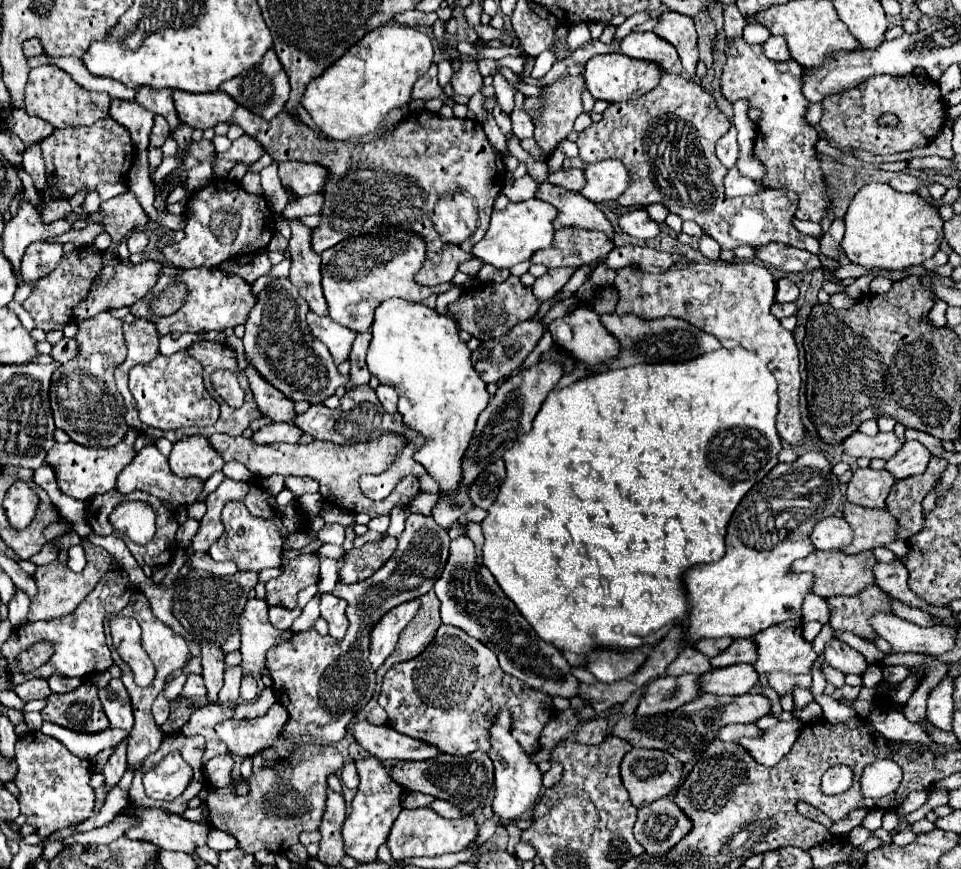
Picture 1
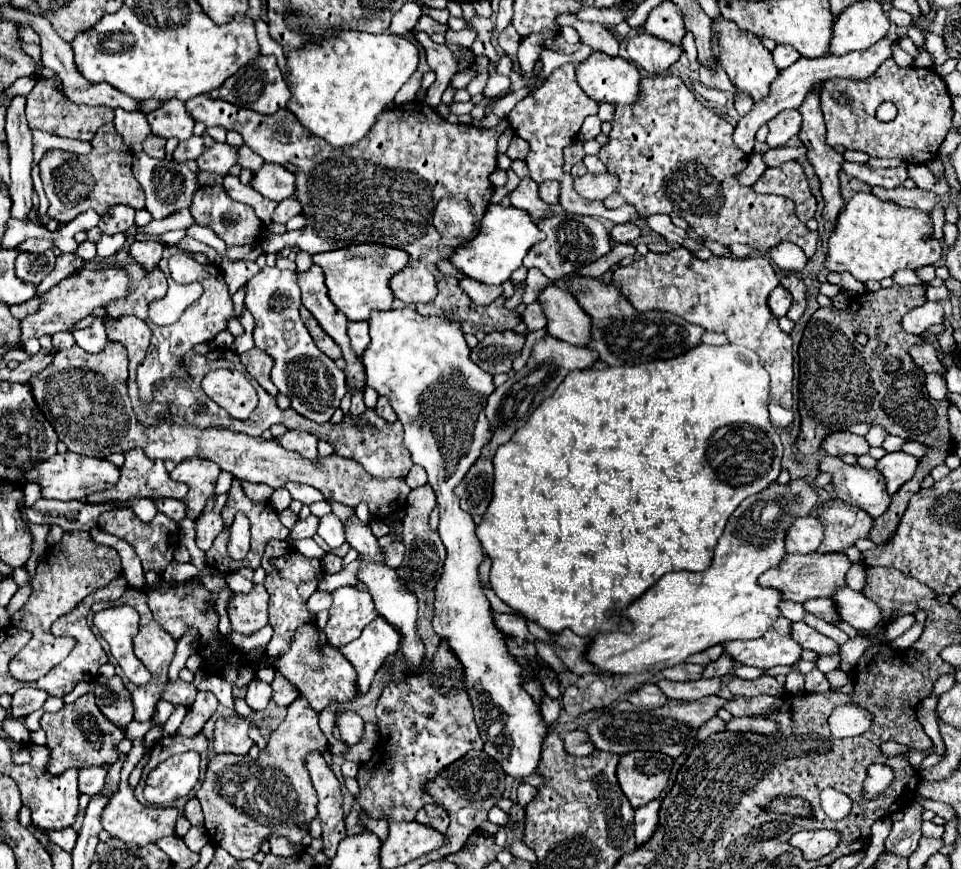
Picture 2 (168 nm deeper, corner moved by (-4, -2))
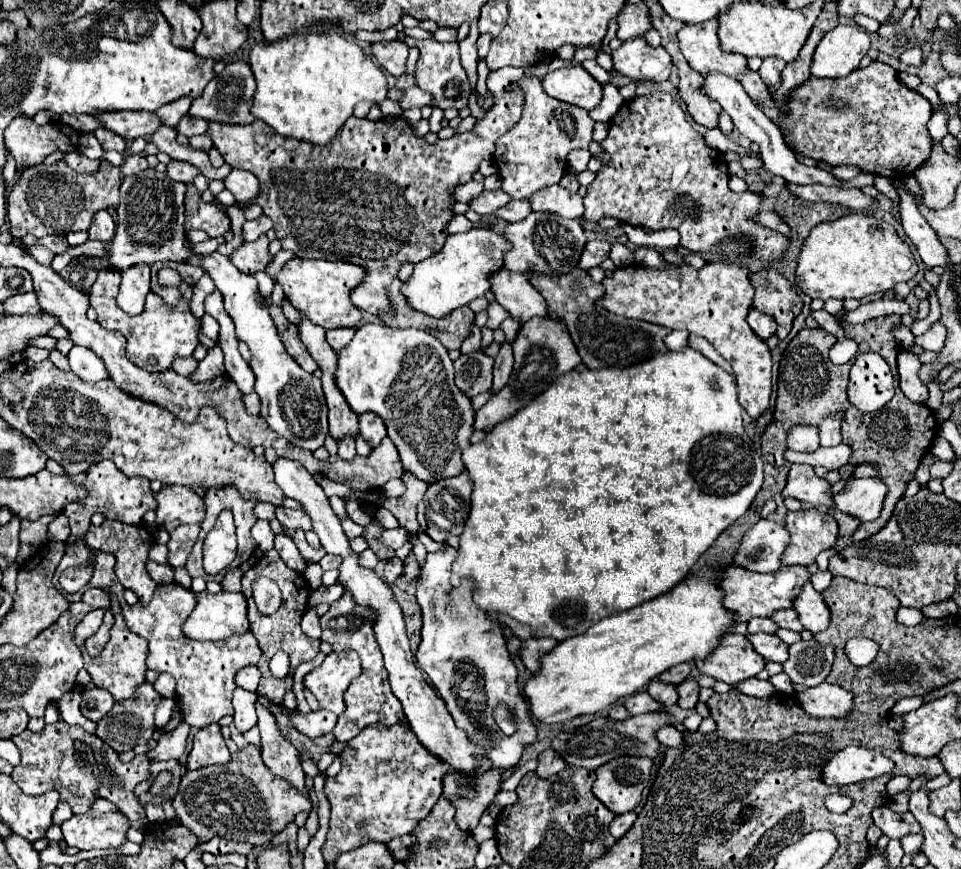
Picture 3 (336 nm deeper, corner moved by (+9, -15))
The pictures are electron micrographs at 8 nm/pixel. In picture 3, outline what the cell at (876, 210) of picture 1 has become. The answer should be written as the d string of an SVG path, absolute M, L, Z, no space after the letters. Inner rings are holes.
M849 213L845 217L839 217L835 221L819 223L811 229L809 237L803 243L799 265L797 265L797 287L809 295L811 299L863 299L865 295L879 293L885 289L893 289L899 281L909 281L919 271L919 265L911 253L911 247L907 241L903 241L895 227L887 221L875 219L871 215L863 213Z

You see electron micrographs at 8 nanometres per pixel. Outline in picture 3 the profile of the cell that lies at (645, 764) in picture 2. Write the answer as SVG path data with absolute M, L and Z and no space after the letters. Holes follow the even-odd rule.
M617 757L595 771L593 793L615 815L633 811L649 783L653 761L645 757Z

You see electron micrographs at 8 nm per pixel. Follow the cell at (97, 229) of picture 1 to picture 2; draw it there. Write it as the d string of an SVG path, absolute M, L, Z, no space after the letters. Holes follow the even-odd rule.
M28 238L24 240L20 246L16 246L14 250L18 252L44 252L44 250L50 250L54 248L54 244L50 240L36 240L36 238Z

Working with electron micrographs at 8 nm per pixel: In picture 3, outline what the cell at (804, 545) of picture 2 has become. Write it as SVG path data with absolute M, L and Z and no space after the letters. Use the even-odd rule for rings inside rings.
M761 519L743 535L733 565L757 573L773 573L781 567L781 555L787 543L791 543L791 535L787 535L785 525Z

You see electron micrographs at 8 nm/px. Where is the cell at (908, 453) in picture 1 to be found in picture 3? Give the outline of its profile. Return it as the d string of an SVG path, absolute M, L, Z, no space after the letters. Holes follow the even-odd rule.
M879 477L851 479L849 485L835 495L835 507L861 521L873 521L879 517L887 485Z

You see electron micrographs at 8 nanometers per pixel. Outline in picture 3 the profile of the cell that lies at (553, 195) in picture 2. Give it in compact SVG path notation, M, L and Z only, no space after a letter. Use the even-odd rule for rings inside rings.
M525 199L525 201L509 201L507 207L505 207L505 209L499 209L497 213L499 213L497 217L513 223L513 221L525 219L525 217L531 213L531 205L529 205L527 199Z

